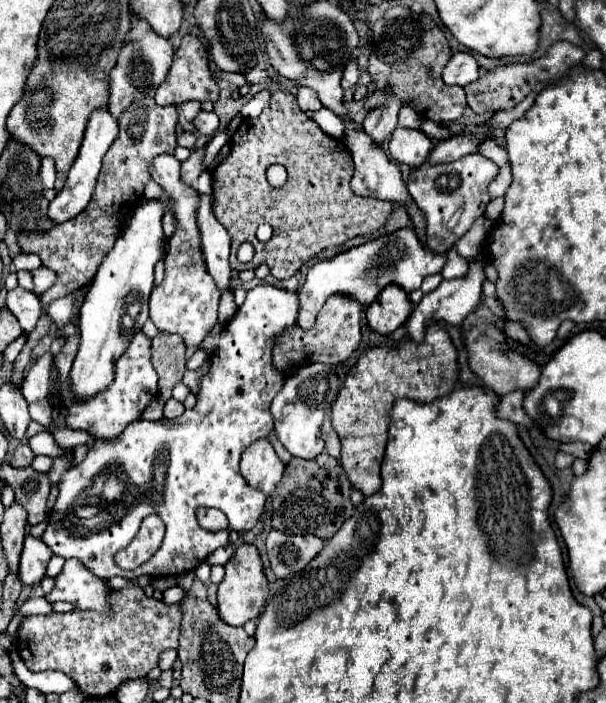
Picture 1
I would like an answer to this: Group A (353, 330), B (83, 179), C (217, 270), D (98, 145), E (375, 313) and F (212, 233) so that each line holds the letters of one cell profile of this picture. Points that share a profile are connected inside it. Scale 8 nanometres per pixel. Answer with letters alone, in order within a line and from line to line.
A
B D
C F
E

